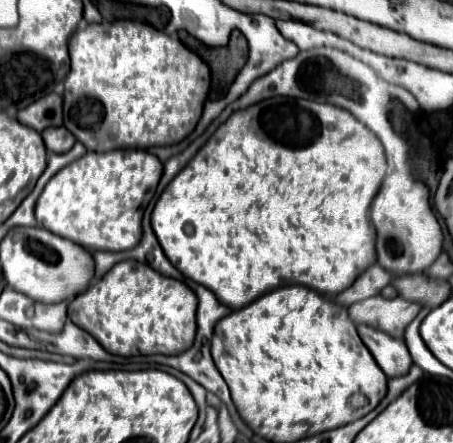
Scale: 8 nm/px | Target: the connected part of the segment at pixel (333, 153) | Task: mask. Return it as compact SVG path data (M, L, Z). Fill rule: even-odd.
M275 96L267 98L263 102L257 102L245 110L233 112L217 130L215 134L205 142L205 146L193 156L193 160L169 182L169 186L159 196L155 210L151 214L151 224L157 234L157 240L165 252L165 256L171 260L171 264L189 280L195 280L219 298L225 306L237 310L253 302L255 298L263 296L265 292L289 286L289 284L303 284L309 286L321 294L339 294L341 290L349 288L355 278L369 268L375 258L375 230L371 230L369 220L369 206L373 202L373 196L377 194L381 182L385 176L385 154L379 138L363 126L355 116L351 118L351 112L323 102L313 100L301 100L301 98L287 98L287 96Z

